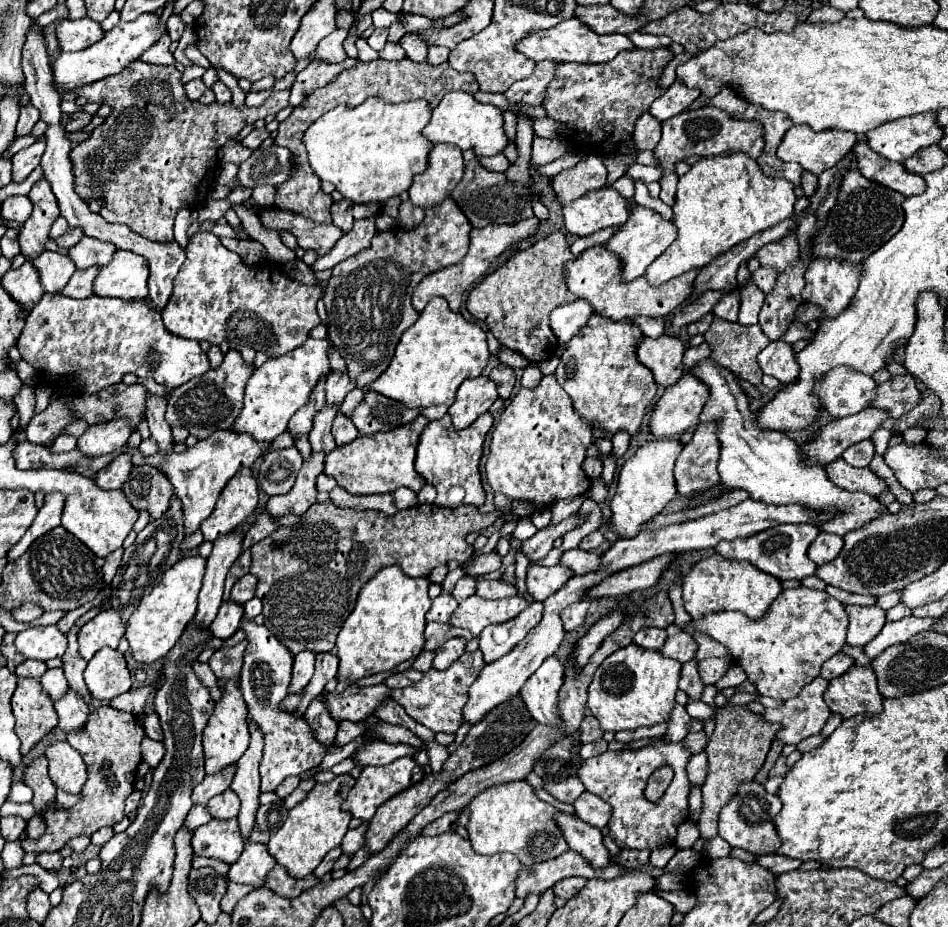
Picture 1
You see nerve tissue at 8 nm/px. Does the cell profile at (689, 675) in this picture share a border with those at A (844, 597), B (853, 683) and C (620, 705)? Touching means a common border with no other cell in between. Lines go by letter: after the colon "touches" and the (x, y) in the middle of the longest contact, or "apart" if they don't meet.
A: apart
B: apart
C: touches (679, 675)

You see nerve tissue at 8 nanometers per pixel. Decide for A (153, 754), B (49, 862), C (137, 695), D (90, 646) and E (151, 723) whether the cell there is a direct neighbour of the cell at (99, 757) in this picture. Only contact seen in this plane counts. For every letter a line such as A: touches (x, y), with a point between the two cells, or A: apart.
A: touches (140, 747)
B: touches (48, 851)
C: touches (124, 711)
D: apart
E: touches (142, 726)

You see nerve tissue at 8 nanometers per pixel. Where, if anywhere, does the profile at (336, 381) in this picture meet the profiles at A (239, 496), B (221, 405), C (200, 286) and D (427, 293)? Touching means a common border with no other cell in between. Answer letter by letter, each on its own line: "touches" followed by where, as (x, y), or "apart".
A: apart
B: apart
C: apart
D: apart

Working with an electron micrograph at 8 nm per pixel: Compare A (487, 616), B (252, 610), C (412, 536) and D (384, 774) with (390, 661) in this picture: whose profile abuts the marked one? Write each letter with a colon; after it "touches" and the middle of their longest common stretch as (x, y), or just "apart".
A: apart
B: apart
C: touches (365, 584)
D: apart

